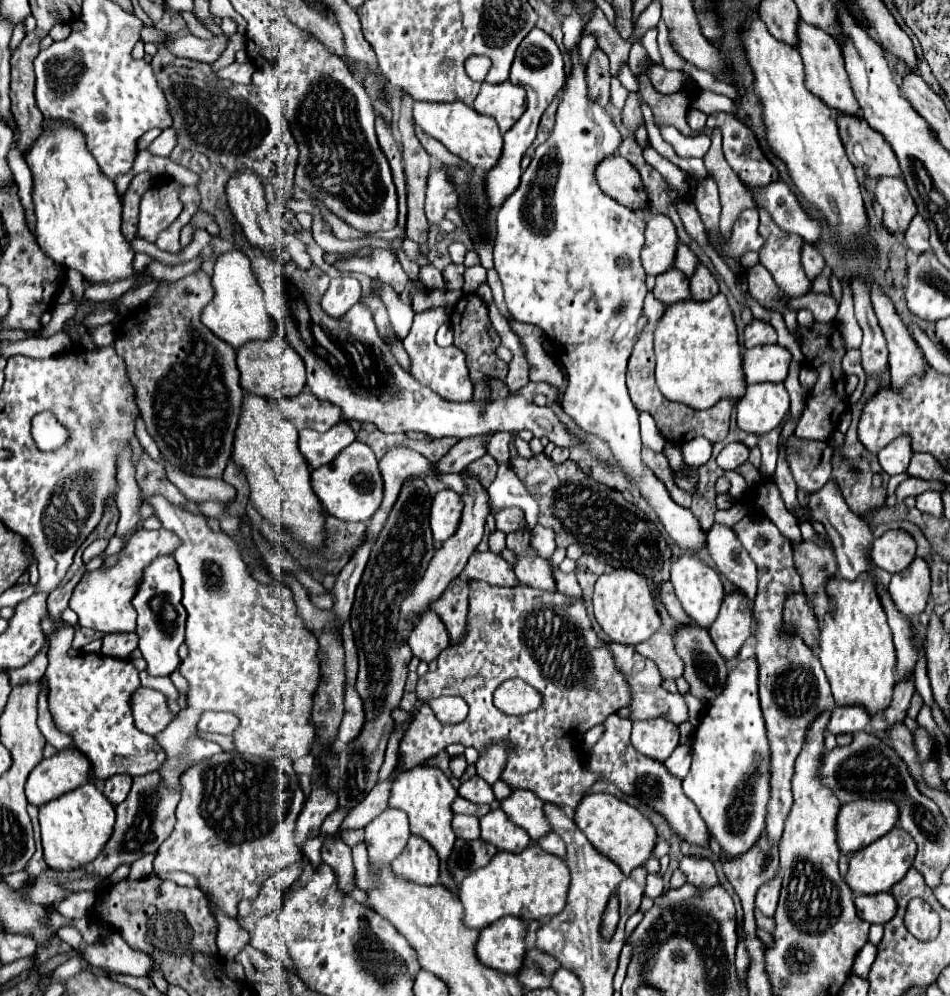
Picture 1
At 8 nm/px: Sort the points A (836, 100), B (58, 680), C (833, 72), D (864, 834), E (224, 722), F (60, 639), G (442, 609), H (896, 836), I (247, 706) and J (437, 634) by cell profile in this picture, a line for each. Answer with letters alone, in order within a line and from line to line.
A C
B F
D
E
G
H
I
J

